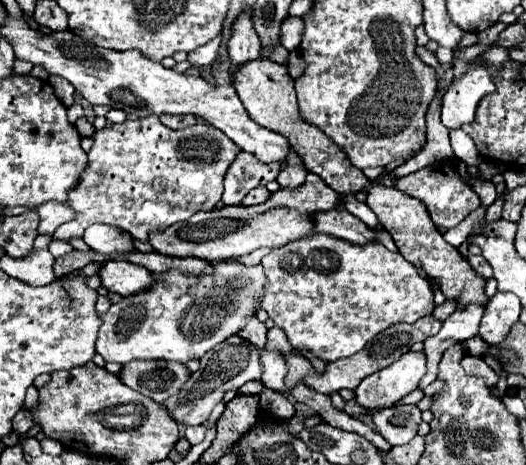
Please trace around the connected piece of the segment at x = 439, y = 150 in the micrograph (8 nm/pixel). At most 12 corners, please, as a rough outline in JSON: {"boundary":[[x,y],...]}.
{"boundary":[[437,89],[429,105],[427,143],[415,157],[393,171],[397,177],[453,157],[449,131],[439,119]]}

